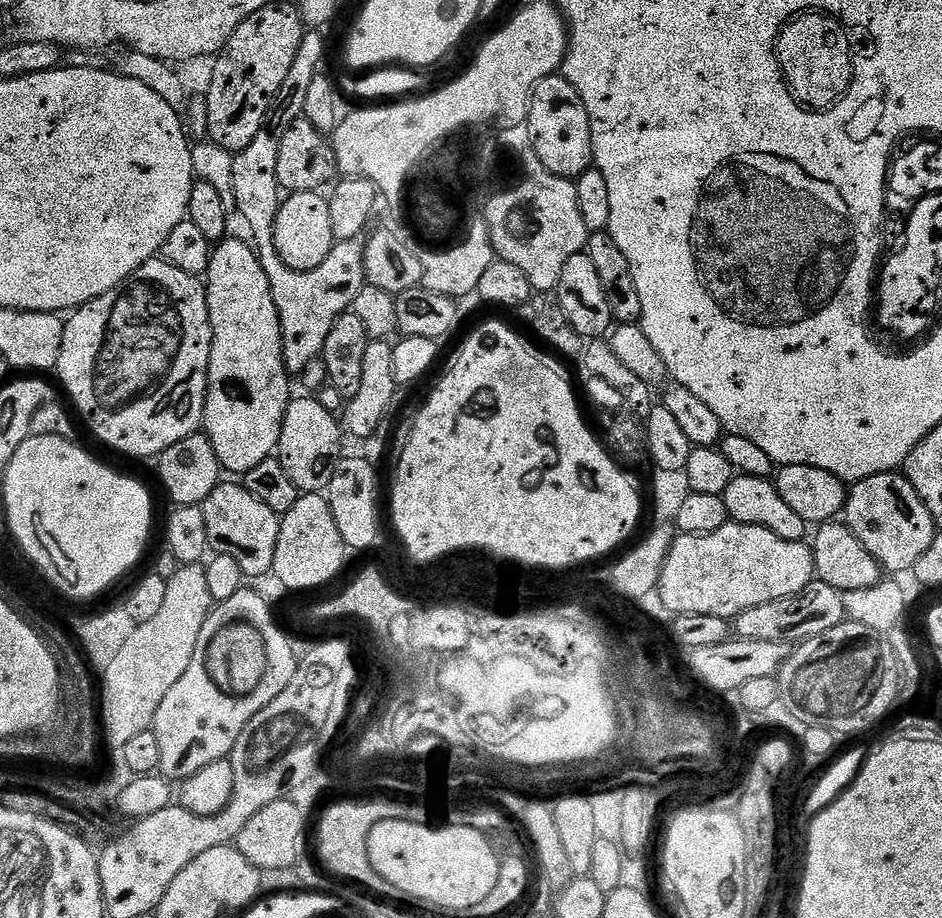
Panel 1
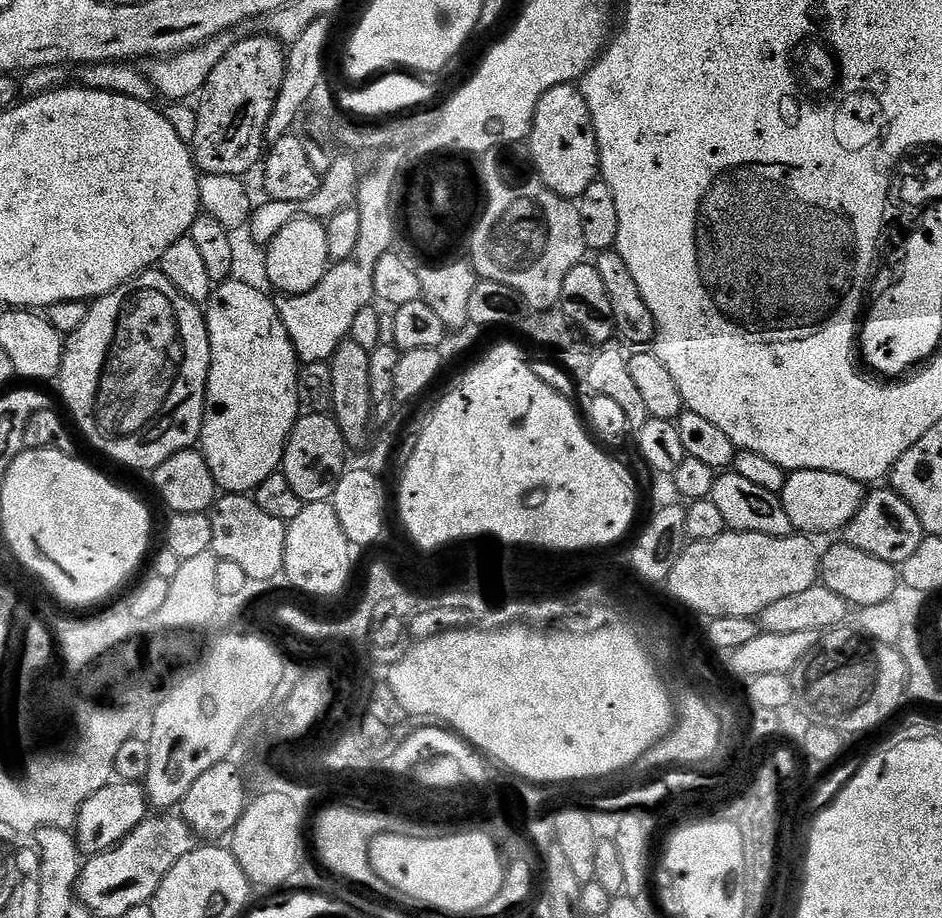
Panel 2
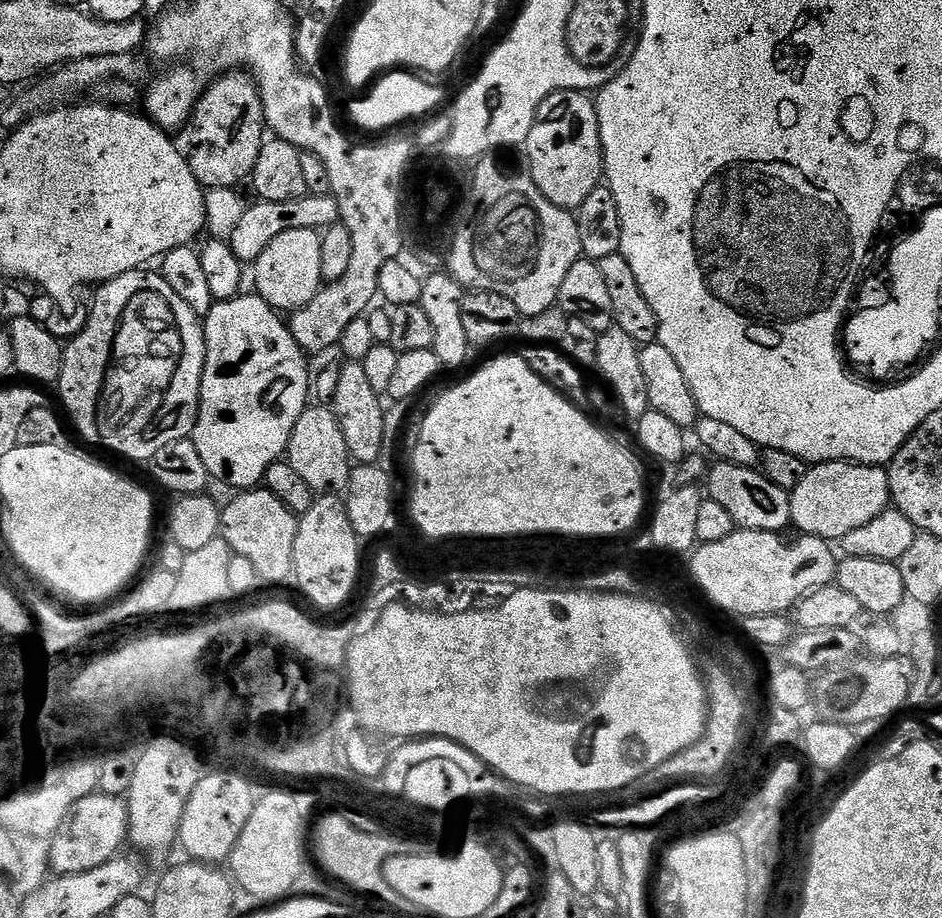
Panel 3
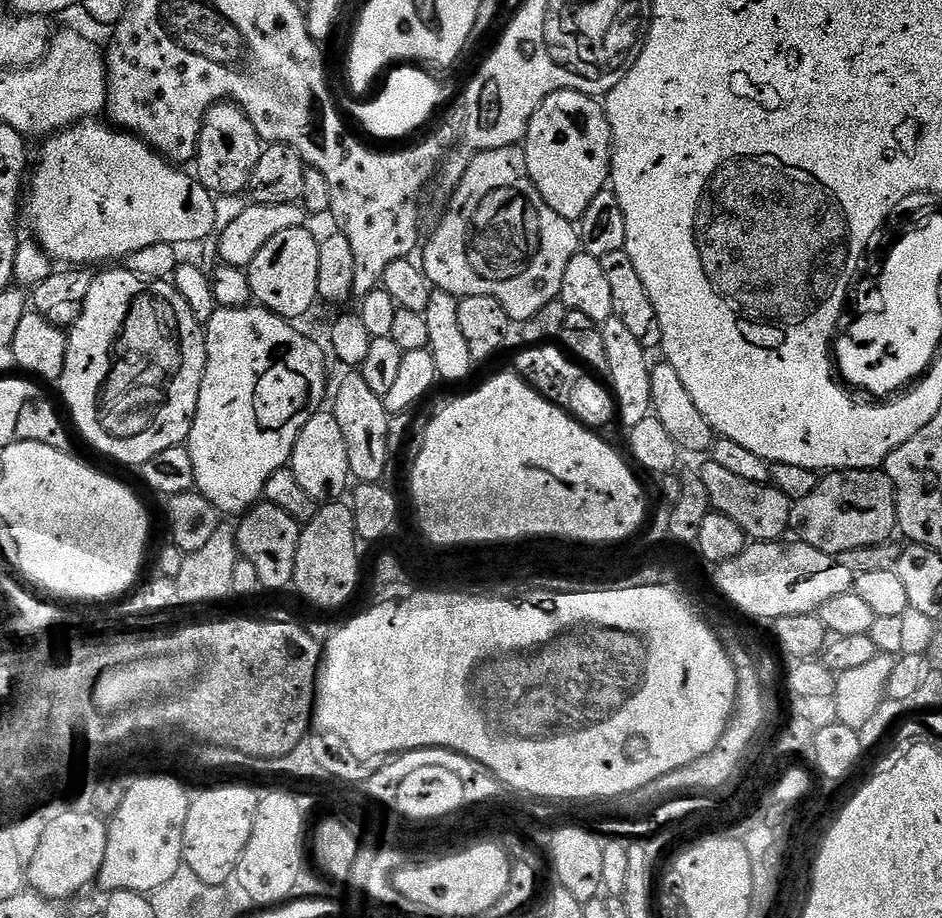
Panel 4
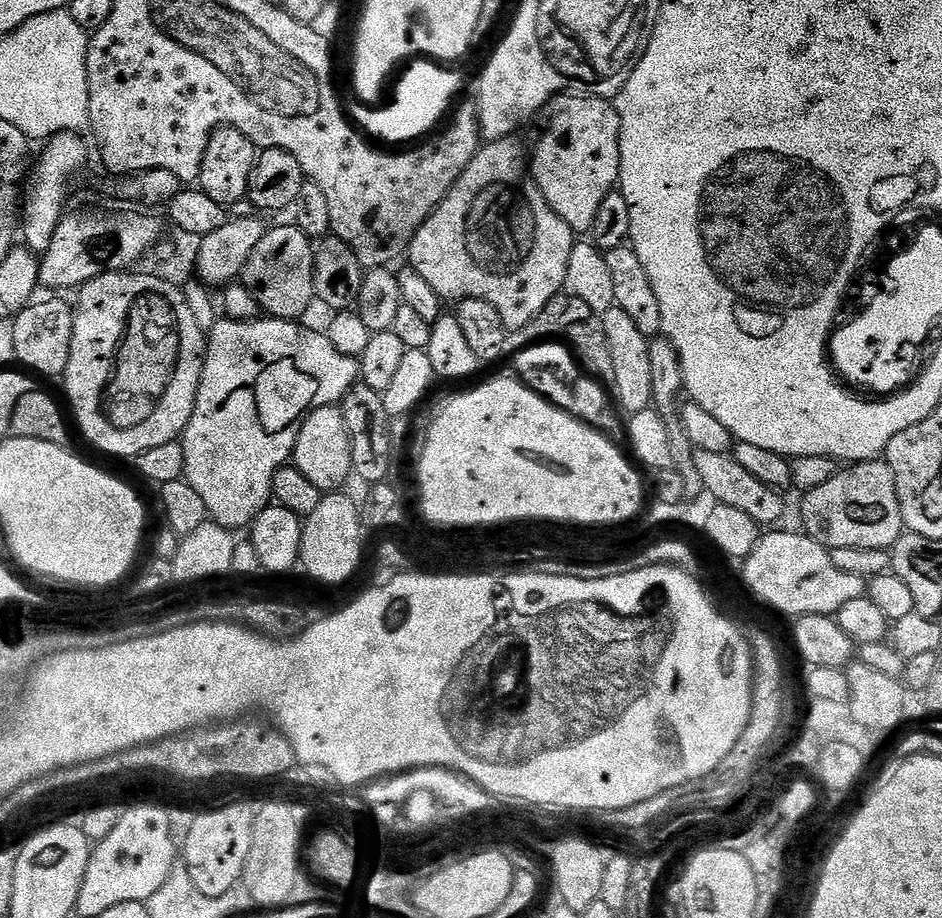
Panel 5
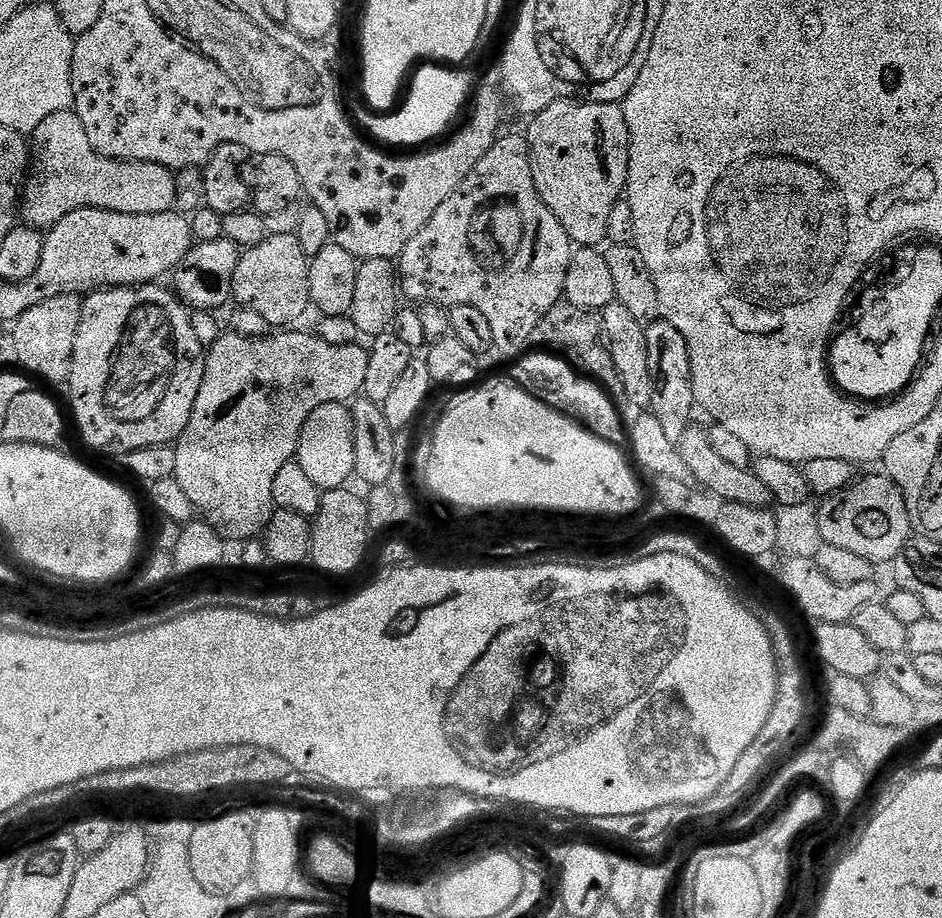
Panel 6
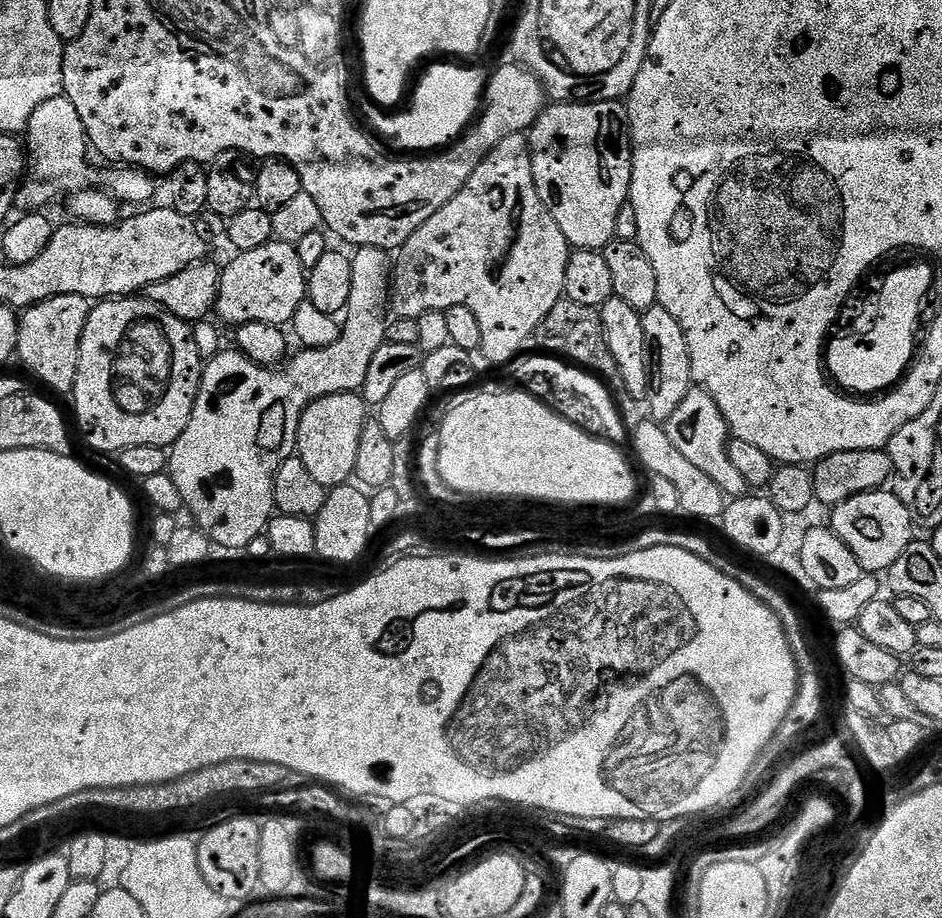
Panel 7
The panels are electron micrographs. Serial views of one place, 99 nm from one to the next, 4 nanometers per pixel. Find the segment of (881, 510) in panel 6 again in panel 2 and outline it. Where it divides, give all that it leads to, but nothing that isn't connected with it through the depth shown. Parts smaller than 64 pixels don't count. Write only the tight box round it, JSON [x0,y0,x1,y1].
[778,470,866,537]

